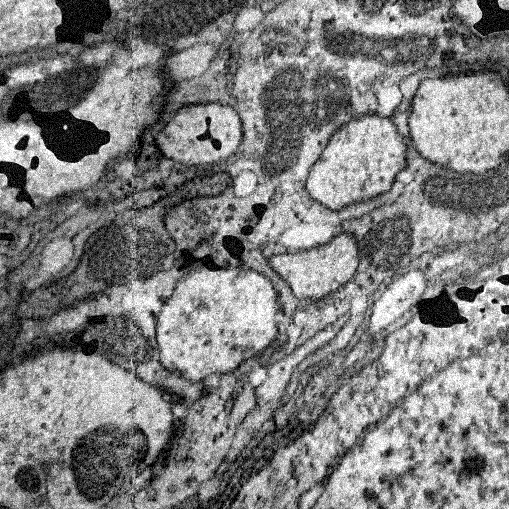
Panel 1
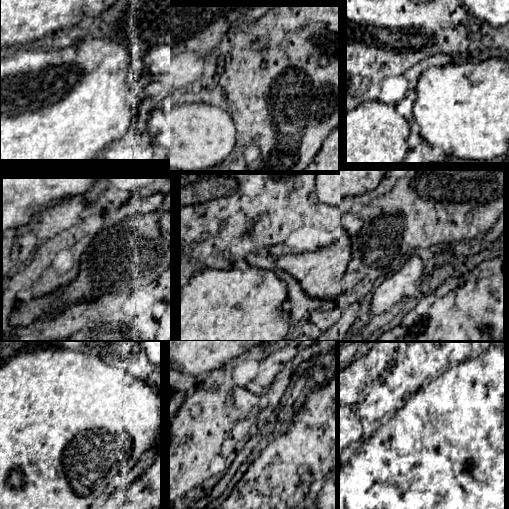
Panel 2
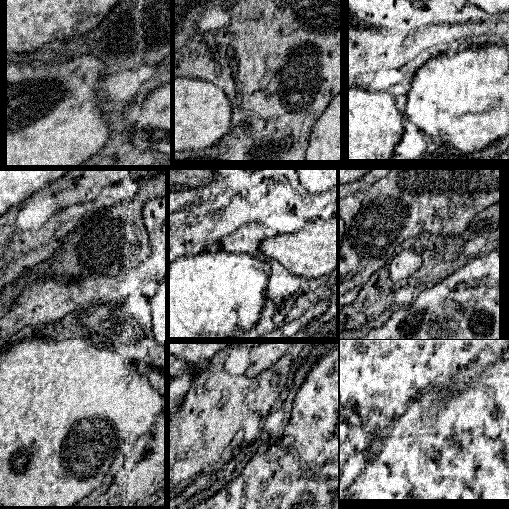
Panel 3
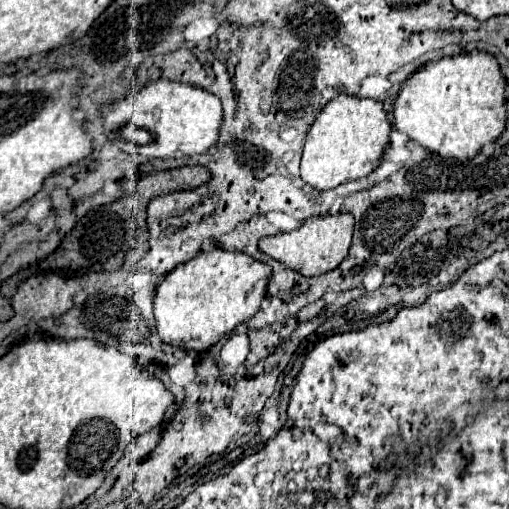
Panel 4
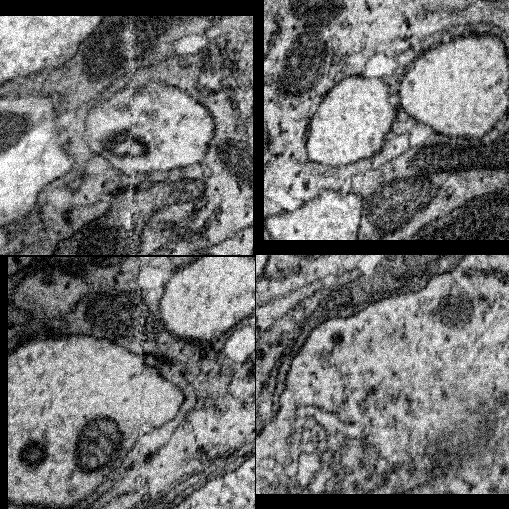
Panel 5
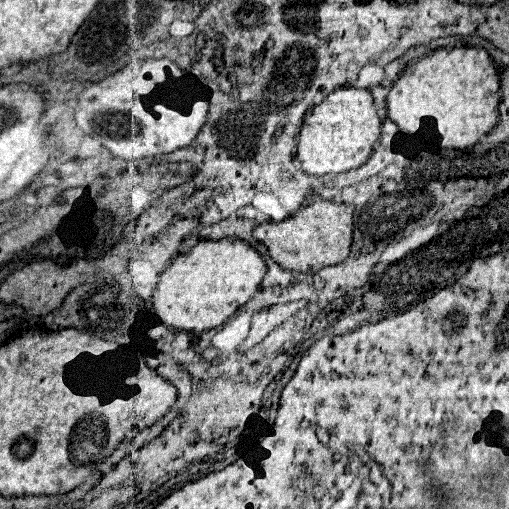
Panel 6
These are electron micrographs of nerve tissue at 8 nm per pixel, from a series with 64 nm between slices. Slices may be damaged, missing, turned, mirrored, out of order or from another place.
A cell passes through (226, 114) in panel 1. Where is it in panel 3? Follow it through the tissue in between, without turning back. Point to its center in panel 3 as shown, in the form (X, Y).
(194, 114)

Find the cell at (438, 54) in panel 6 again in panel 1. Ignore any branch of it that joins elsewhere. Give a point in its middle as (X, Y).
(468, 123)

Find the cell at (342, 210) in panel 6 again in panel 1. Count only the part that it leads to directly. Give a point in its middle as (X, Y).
(313, 273)

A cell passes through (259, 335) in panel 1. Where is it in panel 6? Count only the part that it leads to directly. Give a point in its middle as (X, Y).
(209, 285)

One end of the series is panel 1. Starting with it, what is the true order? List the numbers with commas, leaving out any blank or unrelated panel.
1, 2, 3, 4, 5, 6

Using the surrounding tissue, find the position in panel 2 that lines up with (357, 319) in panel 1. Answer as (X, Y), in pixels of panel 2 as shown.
(351, 320)

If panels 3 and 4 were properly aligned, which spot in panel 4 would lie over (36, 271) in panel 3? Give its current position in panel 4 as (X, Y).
(41, 271)

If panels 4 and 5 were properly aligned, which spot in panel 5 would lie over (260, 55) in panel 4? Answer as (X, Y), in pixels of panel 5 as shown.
(269, 40)

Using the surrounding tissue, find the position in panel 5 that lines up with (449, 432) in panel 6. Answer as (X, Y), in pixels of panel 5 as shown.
(450, 417)

